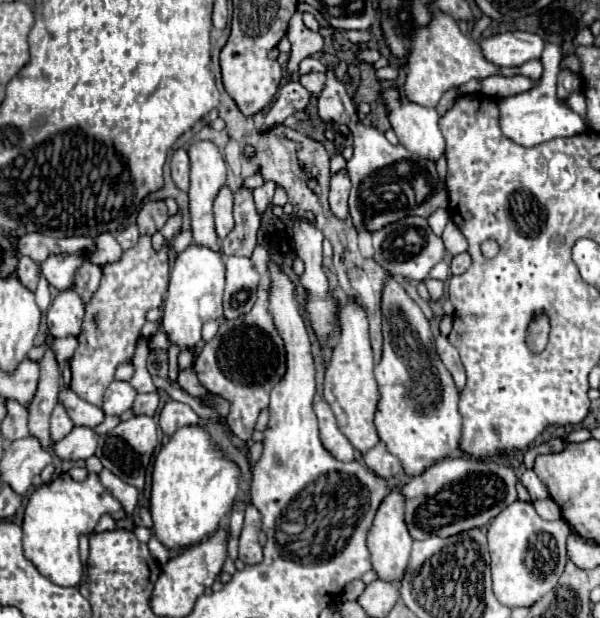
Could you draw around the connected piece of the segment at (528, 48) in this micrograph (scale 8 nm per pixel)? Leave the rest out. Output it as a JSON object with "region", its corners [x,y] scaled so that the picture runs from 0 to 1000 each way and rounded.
{"region":[[[853,49],[840,55],[827,55],[800,68],[807,78],[810,97],[833,107],[860,107],[880,97],[900,94],[908,66],[895,55]]]}

